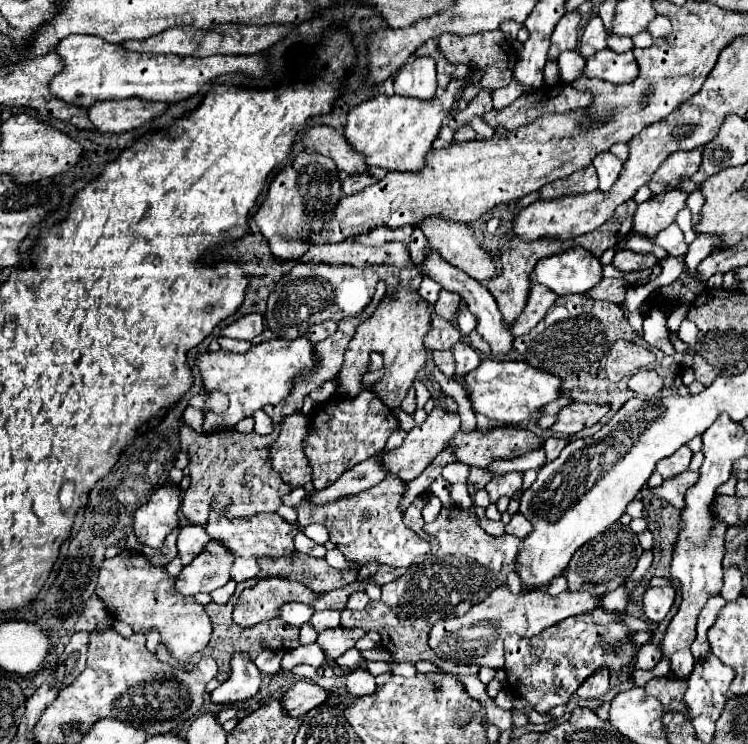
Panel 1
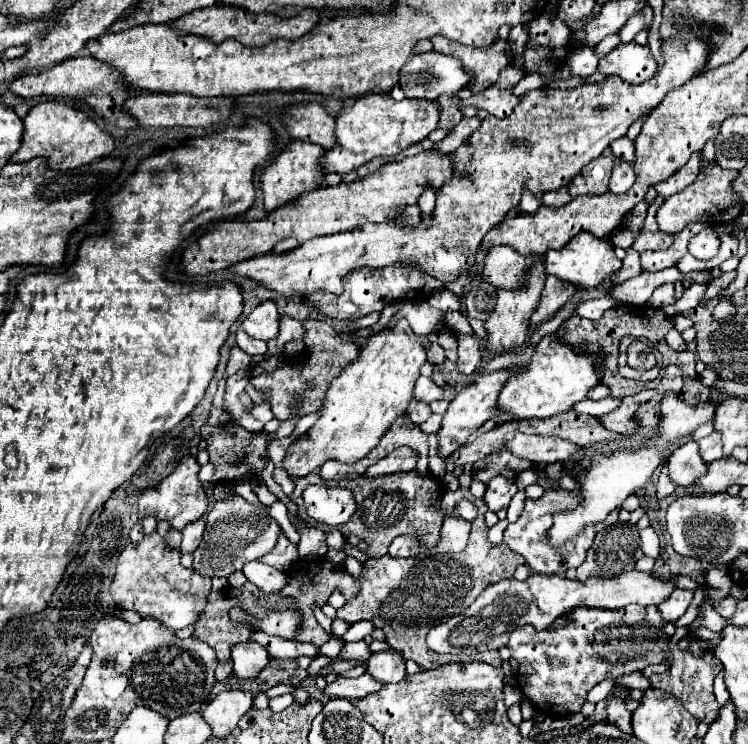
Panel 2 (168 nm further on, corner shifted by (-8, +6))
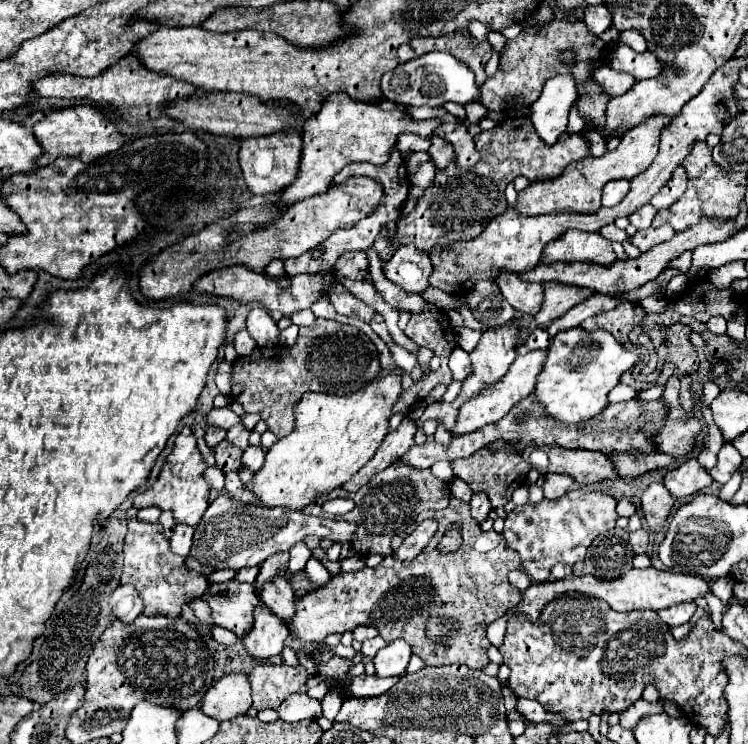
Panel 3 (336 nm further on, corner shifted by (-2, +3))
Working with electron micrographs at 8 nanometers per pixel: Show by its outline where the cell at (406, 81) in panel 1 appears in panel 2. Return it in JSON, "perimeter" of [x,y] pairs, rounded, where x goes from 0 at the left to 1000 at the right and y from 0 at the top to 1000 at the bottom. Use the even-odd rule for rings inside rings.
{"perimeter":[[[583,69],[551,74],[535,95],[535,117],[548,133],[586,133],[588,128],[607,128],[626,117],[631,103],[618,93],[610,77]]]}

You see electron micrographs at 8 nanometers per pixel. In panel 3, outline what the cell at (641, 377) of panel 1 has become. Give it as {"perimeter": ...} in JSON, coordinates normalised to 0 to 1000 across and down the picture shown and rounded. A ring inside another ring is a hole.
{"perimeter":[[[896,508],[890,513],[890,527],[885,532],[888,538],[893,538],[896,556],[885,578],[877,583],[877,594],[880,594],[882,608],[893,608],[898,613],[917,613],[933,599],[933,589],[941,573],[936,562],[930,562],[928,556],[912,554],[906,527],[909,527],[906,511]]]}

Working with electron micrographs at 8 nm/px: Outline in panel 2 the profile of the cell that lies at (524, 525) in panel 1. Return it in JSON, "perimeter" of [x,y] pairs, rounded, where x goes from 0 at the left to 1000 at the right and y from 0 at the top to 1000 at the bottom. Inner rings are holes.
{"perimeter":[[[733,657],[733,660],[727,660],[727,665],[725,665],[722,671],[717,671],[717,673],[703,671],[703,673],[701,673],[701,687],[698,687],[695,698],[693,698],[690,703],[682,703],[679,711],[674,714],[674,730],[676,730],[684,741],[695,743],[695,746],[703,751],[703,757],[714,765],[714,770],[722,770],[722,773],[751,773],[751,770],[757,770],[762,762],[775,762],[775,759],[781,757],[781,749],[783,749],[786,735],[789,735],[791,727],[794,727],[794,719],[797,719],[799,714],[805,714],[807,708],[821,706],[821,703],[826,700],[826,687],[816,690],[816,695],[813,695],[810,700],[805,700],[805,703],[786,706],[786,708],[770,722],[770,730],[765,727],[765,730],[754,733],[751,738],[738,738],[738,735],[733,733],[733,722],[730,722],[730,714],[738,708],[738,692],[741,692],[743,687],[751,687],[751,684],[765,684],[765,681],[770,681],[773,676],[775,676],[773,663],[767,663],[767,660],[754,660],[754,657]]]}

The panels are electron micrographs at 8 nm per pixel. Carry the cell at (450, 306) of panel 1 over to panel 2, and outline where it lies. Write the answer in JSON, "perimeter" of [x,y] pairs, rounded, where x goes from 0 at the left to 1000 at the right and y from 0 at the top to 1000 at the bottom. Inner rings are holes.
{"perimeter":[[[604,418],[596,423],[596,437],[607,445],[607,448],[615,448],[615,450],[631,450],[631,440],[626,434],[626,429],[615,421],[615,418]]]}

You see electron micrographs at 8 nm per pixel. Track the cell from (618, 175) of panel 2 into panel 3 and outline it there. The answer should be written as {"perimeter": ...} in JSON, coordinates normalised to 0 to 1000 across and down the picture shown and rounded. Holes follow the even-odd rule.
{"perimeter":[[[818,242],[807,250],[805,255],[805,277],[816,280],[816,277],[824,277],[834,269],[834,263],[840,261],[842,255],[842,242]]]}

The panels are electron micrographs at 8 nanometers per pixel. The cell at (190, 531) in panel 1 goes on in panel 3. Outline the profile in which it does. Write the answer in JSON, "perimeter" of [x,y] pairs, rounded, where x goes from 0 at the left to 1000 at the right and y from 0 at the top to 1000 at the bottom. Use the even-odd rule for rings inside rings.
{"perimeter":[[[238,704],[233,710],[233,720],[227,723],[230,742],[235,742],[241,747],[251,747],[254,745],[254,734],[257,734],[257,718],[259,718],[259,710],[257,707]]]}

